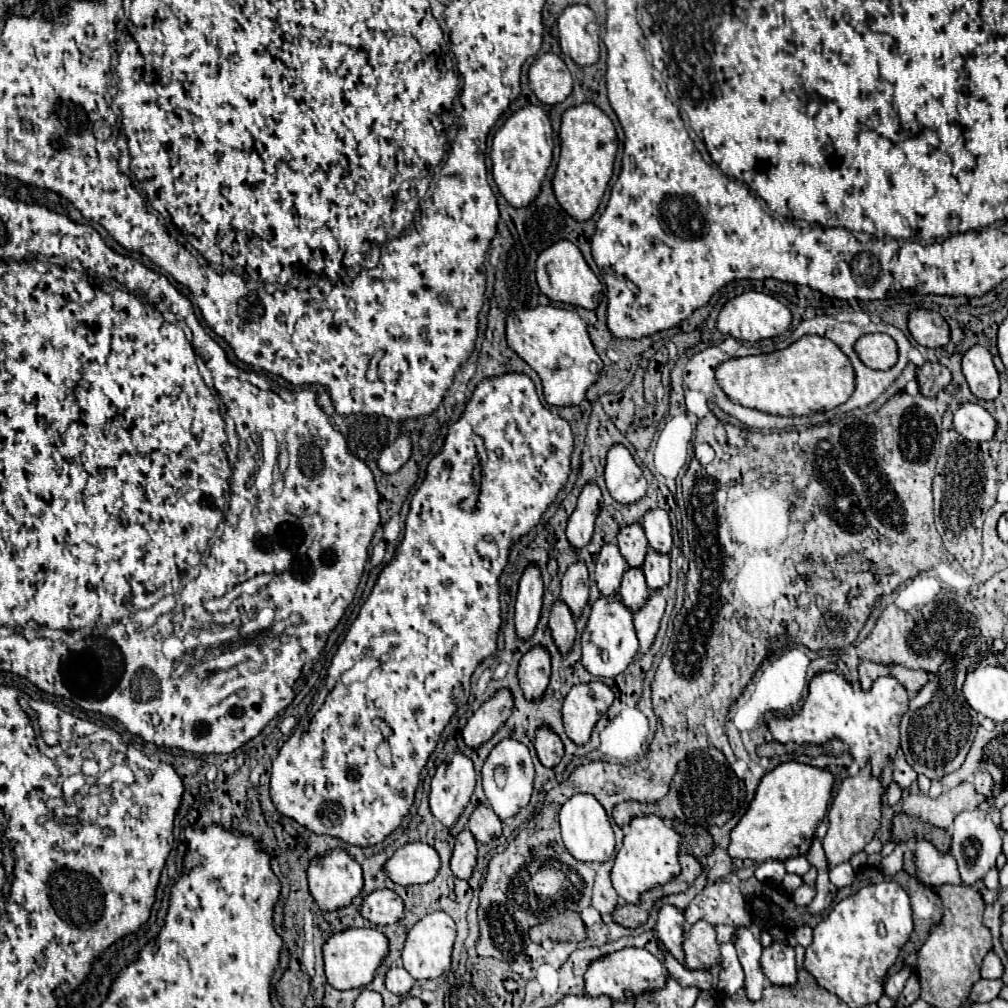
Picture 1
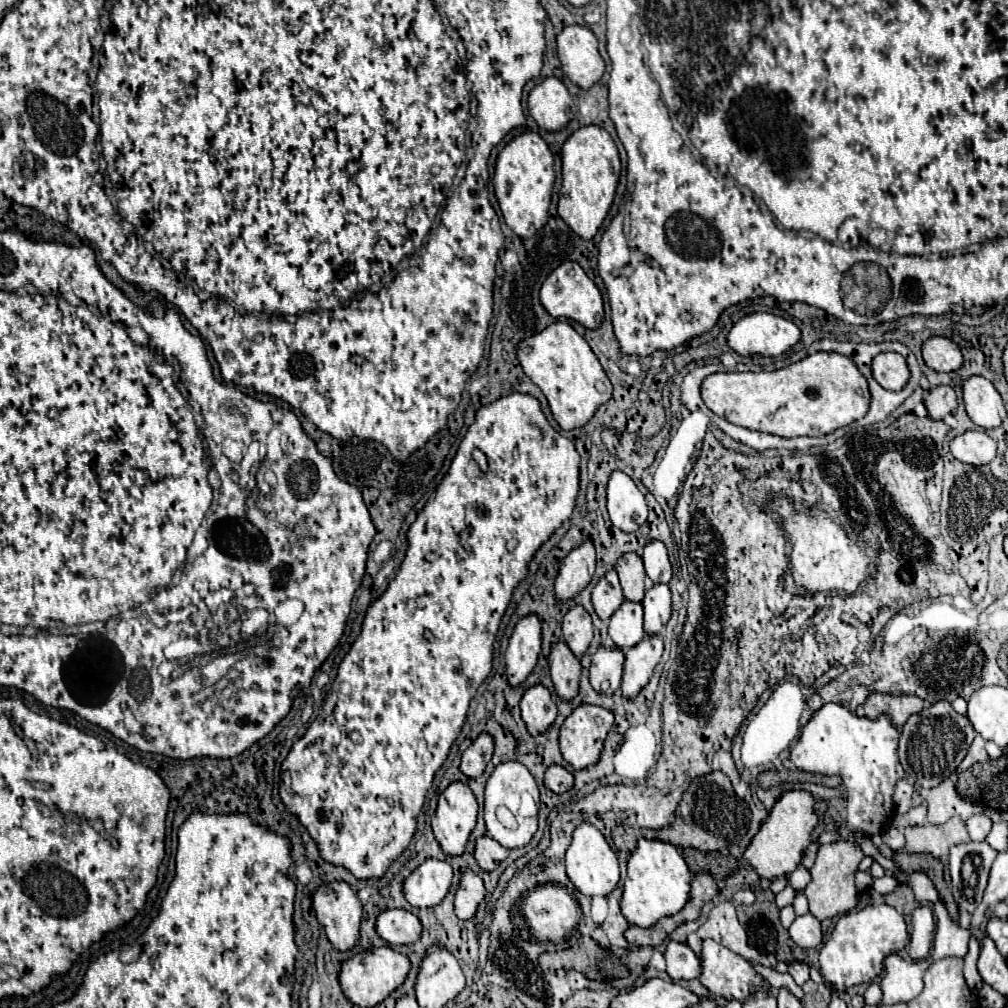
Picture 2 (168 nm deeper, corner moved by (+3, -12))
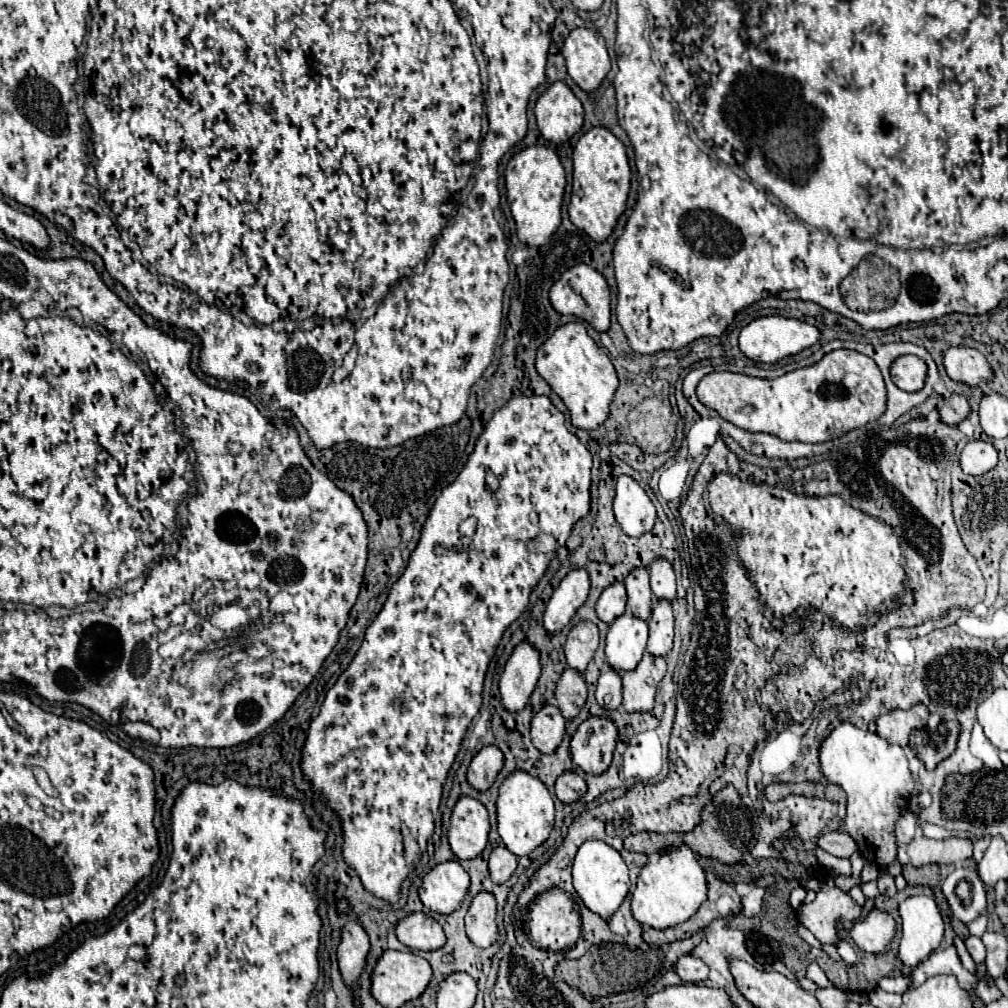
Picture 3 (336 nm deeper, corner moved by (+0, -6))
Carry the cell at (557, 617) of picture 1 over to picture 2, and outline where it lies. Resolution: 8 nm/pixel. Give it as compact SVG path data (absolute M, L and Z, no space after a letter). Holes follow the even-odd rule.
M556 641L552 645L548 663L550 663L550 673L552 673L556 693L566 701L572 699L578 693L578 681L582 669L578 657L574 657L570 649L566 649L564 641Z

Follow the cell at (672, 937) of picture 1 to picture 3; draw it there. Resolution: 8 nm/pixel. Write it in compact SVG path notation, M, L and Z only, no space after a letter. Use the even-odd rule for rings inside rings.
M685 955L677 961L675 965L675 973L687 981L687 983L699 983L699 981L705 981L707 975L709 975L709 967L699 959L699 957L693 957L693 955Z

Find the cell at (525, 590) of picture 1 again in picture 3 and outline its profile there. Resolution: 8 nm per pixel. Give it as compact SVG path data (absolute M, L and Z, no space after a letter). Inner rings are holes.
M527 641L519 643L509 657L501 679L499 679L499 695L501 705L507 711L521 711L529 705L529 697L537 685L541 675L539 653Z

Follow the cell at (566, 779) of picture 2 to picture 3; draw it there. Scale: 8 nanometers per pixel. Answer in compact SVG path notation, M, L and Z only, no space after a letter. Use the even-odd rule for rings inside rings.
M575 771L563 773L557 783L555 783L555 793L559 797L561 803L575 803L581 797L585 797L587 793L587 783L581 775L577 775Z

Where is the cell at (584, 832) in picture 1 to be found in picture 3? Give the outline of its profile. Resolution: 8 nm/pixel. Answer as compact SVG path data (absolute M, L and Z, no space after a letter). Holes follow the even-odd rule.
M585 841L579 847L577 857L573 861L573 887L587 909L607 919L621 907L623 899L629 893L629 887L631 887L629 869L613 847L605 845L603 841Z

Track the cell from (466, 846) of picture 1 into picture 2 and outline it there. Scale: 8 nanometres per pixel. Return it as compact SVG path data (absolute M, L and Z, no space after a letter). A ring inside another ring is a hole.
M466 869L460 877L460 885L458 885L456 895L454 895L456 915L460 919L472 919L476 913L476 907L482 899L484 899L482 879L472 869Z

